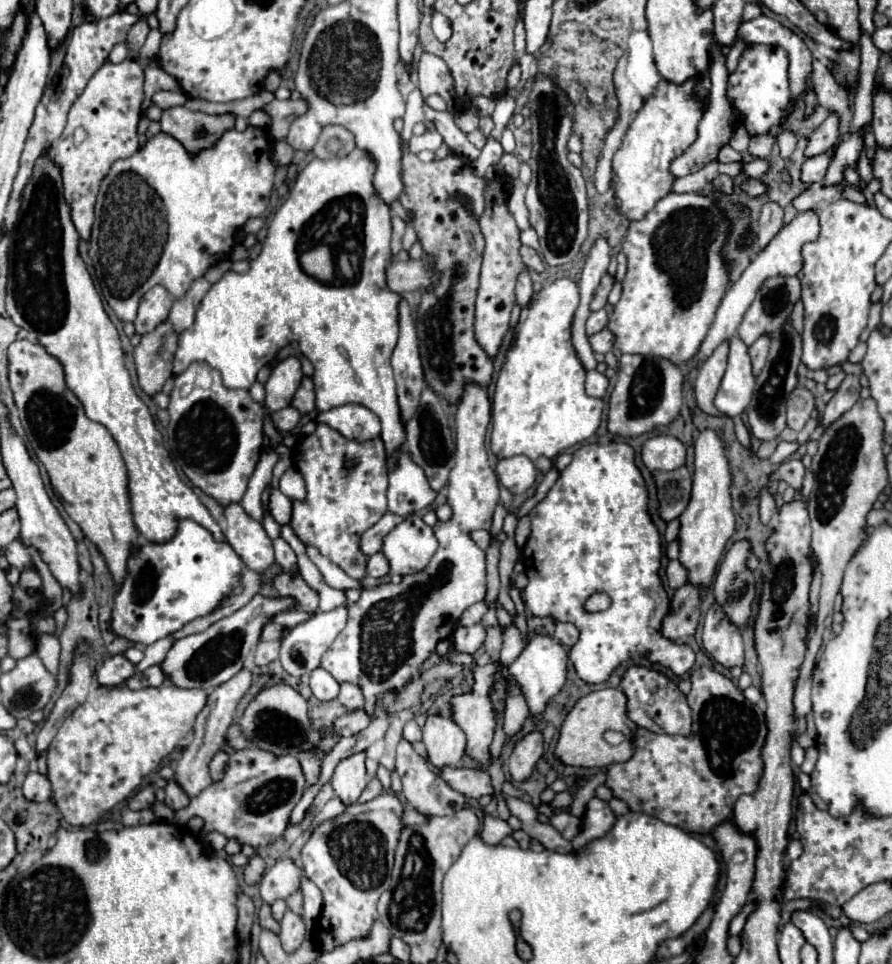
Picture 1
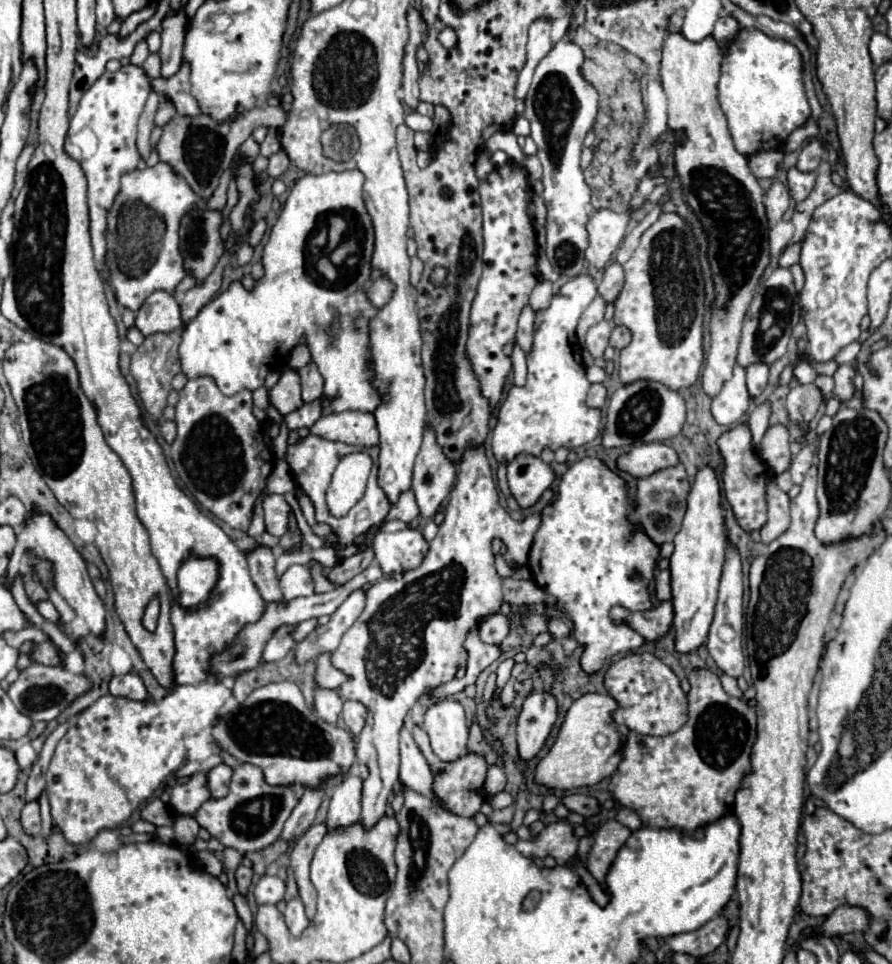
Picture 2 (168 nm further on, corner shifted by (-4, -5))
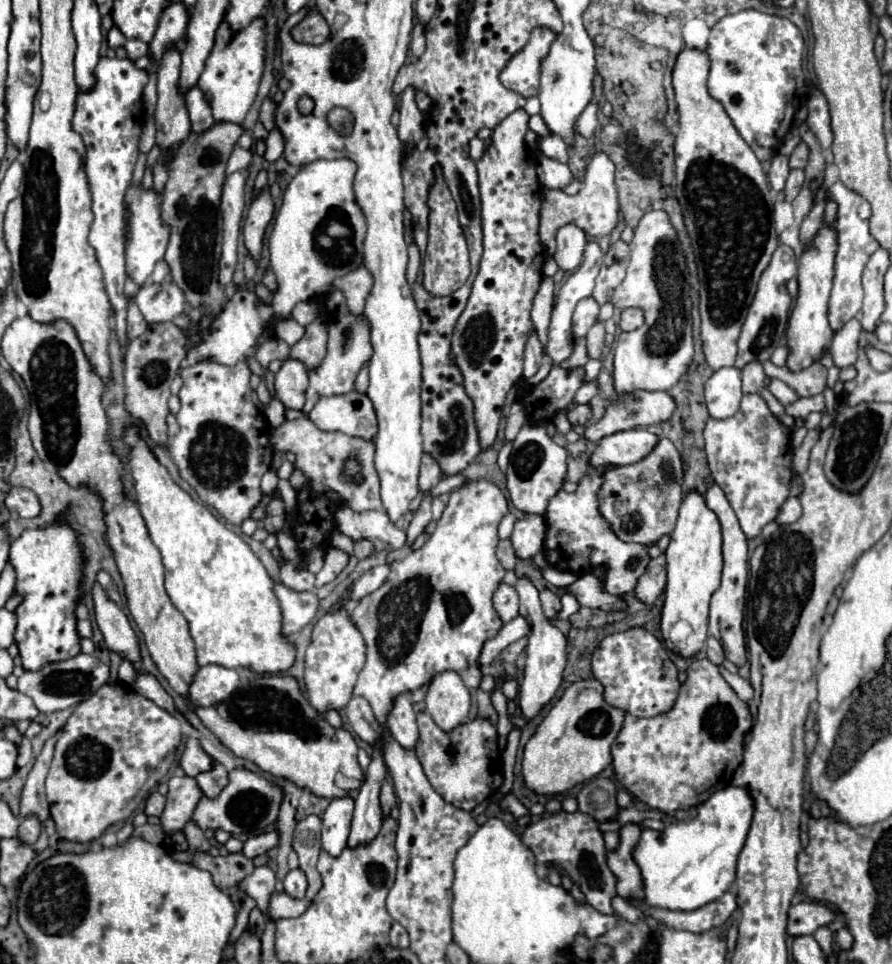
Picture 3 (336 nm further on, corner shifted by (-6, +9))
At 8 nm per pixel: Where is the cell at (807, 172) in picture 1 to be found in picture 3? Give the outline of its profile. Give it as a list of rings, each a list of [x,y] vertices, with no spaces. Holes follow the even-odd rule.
[[[792,170],[788,180],[786,180],[786,186],[784,186],[784,200],[792,202],[802,186],[804,186],[804,172],[802,170]]]

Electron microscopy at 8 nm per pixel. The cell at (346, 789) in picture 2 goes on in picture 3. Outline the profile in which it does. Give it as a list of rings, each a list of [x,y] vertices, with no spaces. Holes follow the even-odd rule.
[[[352,798],[332,800],[322,818],[322,850],[330,856],[340,856],[346,848],[350,822],[352,822]]]

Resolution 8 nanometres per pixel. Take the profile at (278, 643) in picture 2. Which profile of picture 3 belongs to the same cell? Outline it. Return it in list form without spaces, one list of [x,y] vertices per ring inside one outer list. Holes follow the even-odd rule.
[[[284,584],[274,586],[282,608],[282,634],[290,636],[312,622],[318,610],[316,592],[292,592]]]

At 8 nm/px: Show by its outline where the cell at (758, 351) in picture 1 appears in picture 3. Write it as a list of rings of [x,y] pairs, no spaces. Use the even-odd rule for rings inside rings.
[[[752,362],[752,364],[746,364],[742,368],[742,392],[744,394],[752,394],[752,392],[758,392],[762,386],[764,386],[764,368],[760,362]]]

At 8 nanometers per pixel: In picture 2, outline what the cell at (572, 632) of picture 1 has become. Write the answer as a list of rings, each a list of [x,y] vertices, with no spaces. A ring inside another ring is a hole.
[[[552,618],[548,622],[548,628],[550,628],[550,634],[554,640],[566,640],[570,636],[570,628],[560,618]]]

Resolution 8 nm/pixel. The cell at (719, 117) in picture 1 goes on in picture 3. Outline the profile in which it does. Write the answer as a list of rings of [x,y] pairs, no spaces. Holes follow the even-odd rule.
[[[596,152],[588,166],[586,166],[586,176],[584,176],[584,186],[576,196],[566,196],[564,192],[558,190],[546,190],[544,192],[544,202],[540,210],[540,240],[546,248],[546,252],[552,256],[556,250],[556,232],[558,228],[566,224],[574,224],[582,228],[586,234],[592,238],[610,234],[620,220],[620,204],[616,198],[616,186],[614,186],[614,164],[604,152]]]

